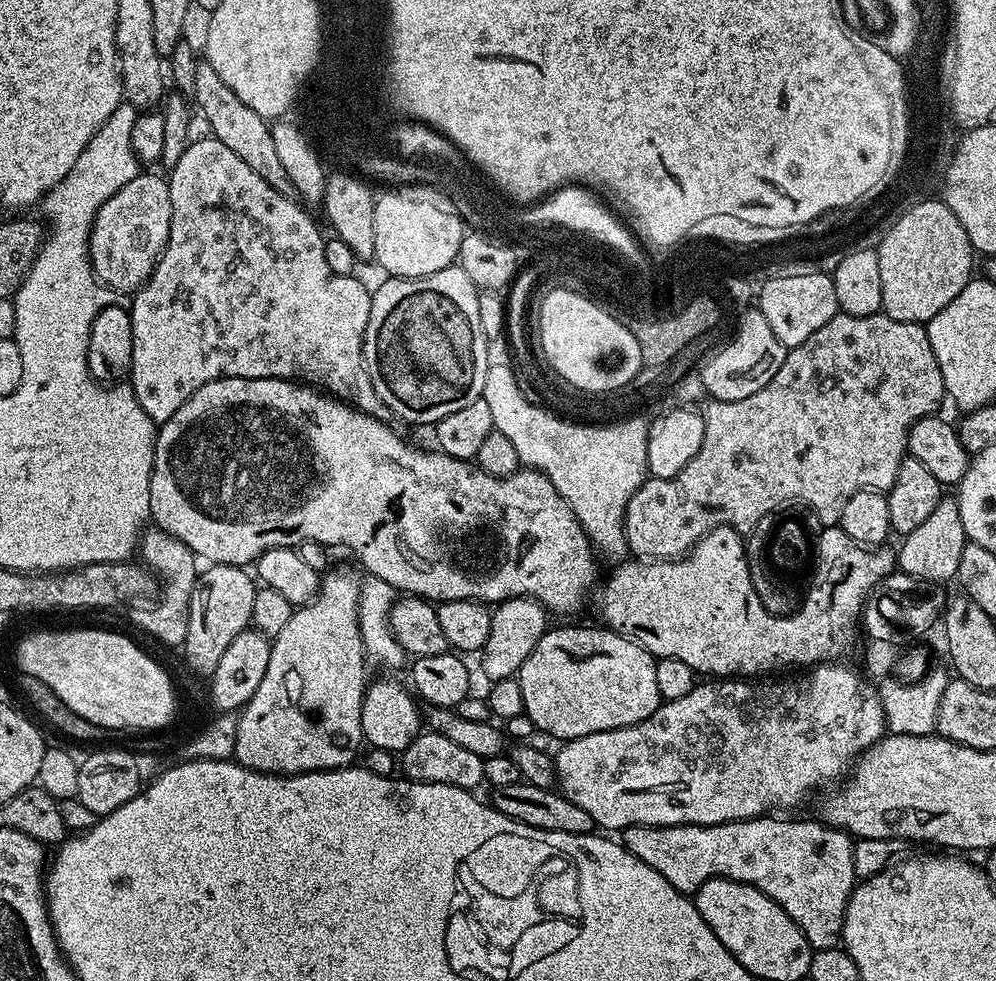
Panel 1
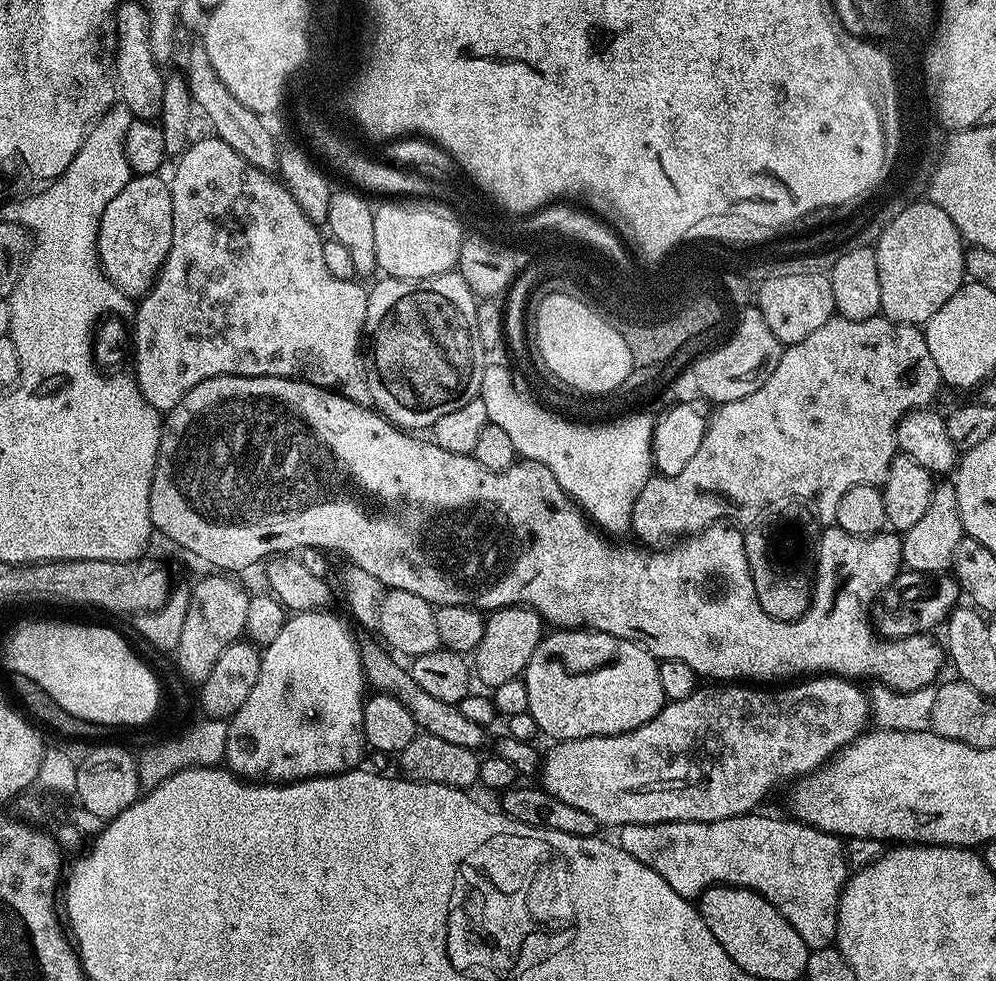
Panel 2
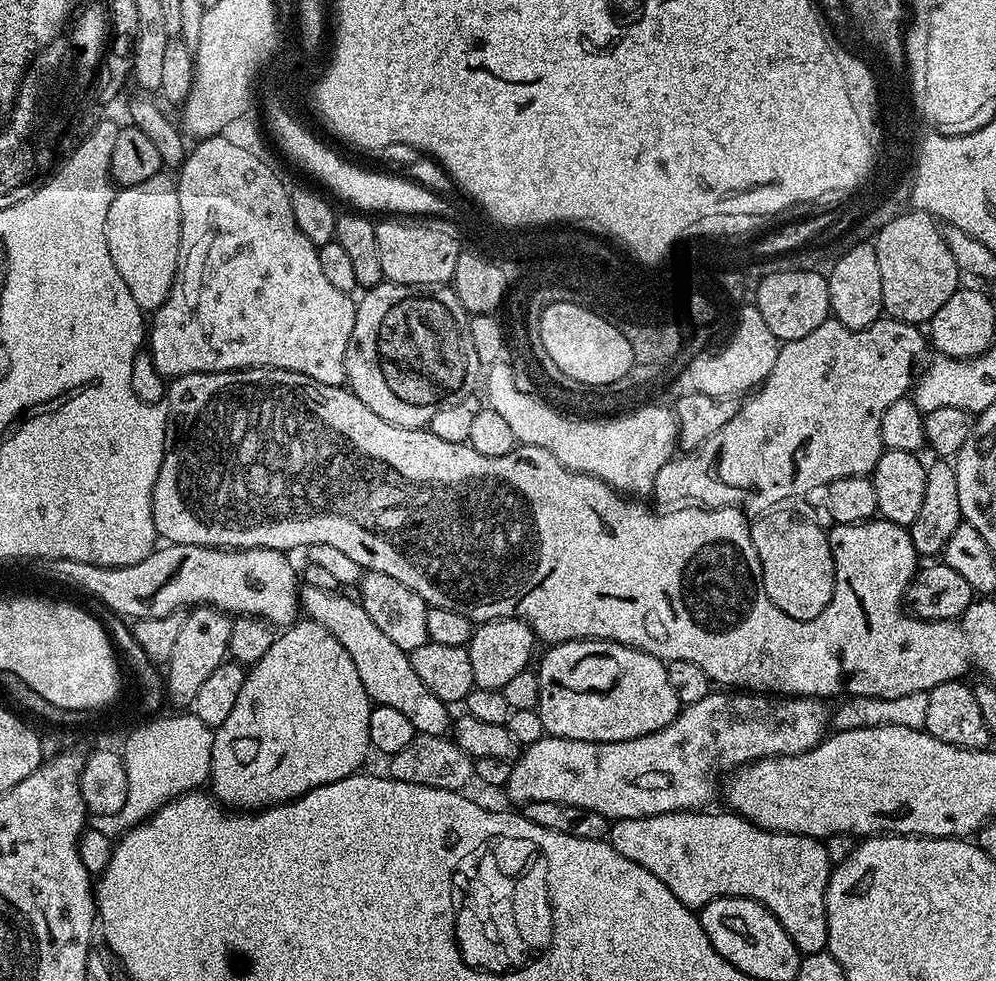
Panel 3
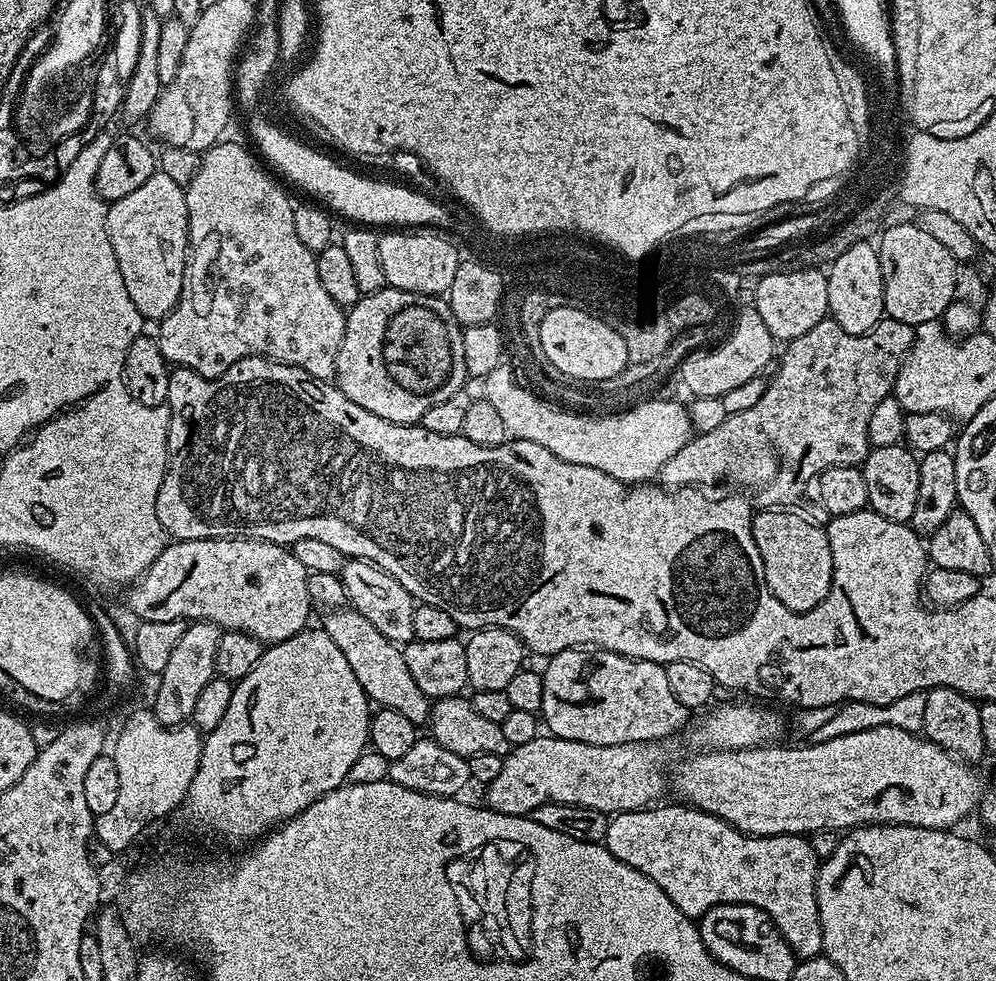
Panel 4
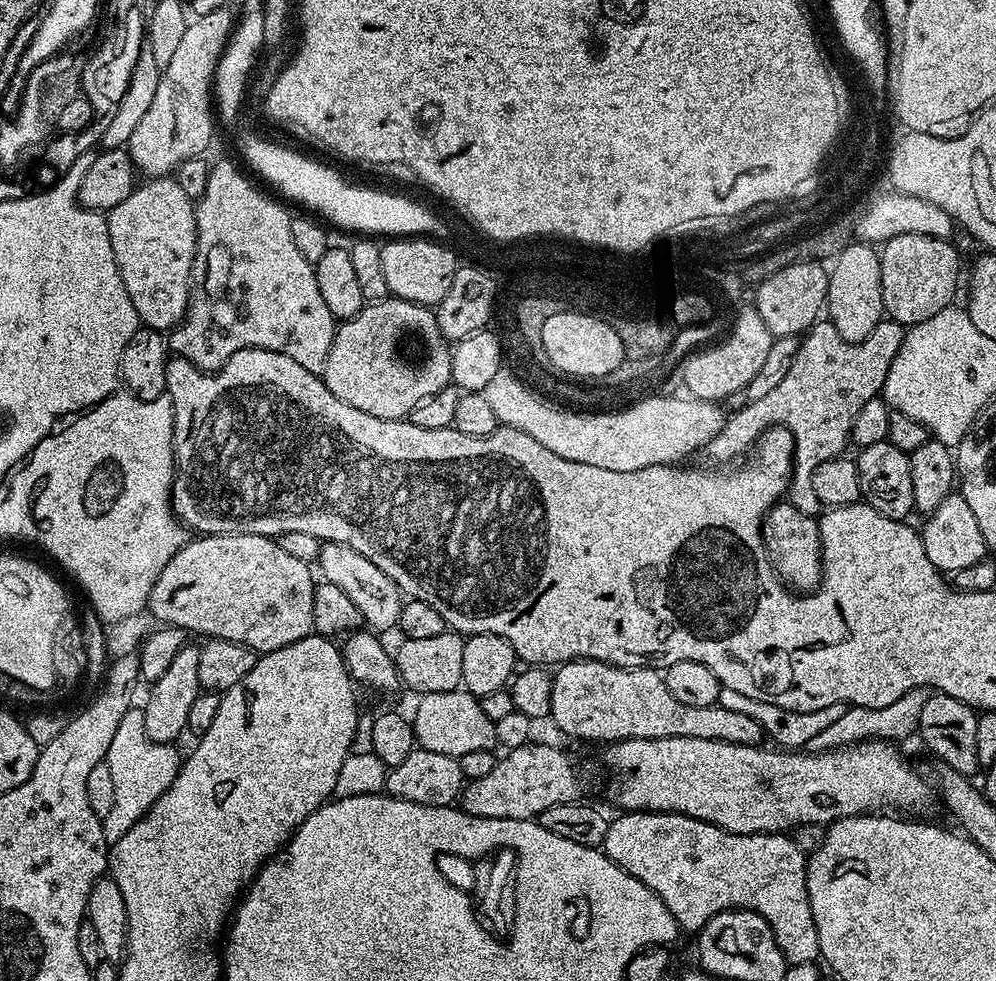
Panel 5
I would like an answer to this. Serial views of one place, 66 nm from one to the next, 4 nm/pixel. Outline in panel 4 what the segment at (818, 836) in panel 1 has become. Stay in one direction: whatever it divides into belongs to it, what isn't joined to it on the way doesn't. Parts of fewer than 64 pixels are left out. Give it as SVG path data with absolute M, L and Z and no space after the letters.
M675 803L615 813L604 831L604 847L626 866L646 874L684 916L699 918L719 904L749 904L772 919L800 960L821 955L824 943L816 897L818 861L811 839L803 835L747 836L701 808Z

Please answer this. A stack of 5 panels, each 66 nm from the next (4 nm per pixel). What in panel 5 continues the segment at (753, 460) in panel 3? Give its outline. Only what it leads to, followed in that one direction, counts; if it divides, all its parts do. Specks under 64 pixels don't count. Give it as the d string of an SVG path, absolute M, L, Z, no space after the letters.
M821 318L803 333L794 362L786 370L786 378L770 390L770 394L758 398L758 402L737 408L725 419L722 430L708 443L706 455L712 460L732 460L739 452L755 445L760 434L773 426L790 430L796 443L794 475L790 484L793 489L807 493L814 470L835 456L845 455L849 447L854 418L866 406L883 393L886 374L894 354L904 341L905 325L885 318L862 342L846 342L831 320Z

